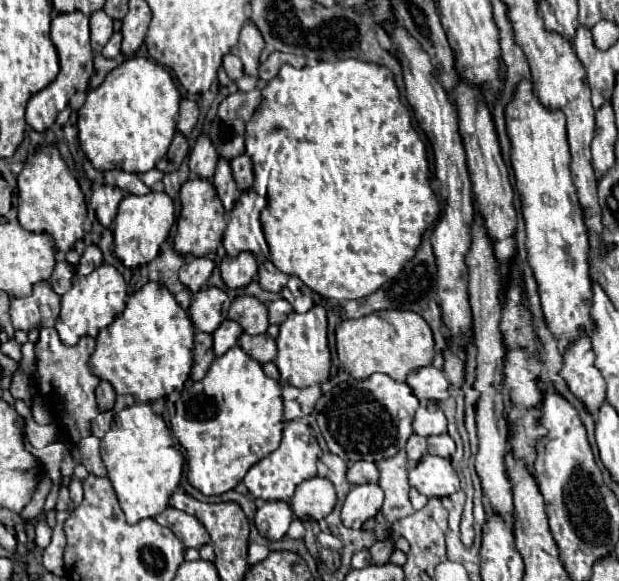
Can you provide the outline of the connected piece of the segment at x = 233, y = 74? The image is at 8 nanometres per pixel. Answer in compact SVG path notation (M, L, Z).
M227 54L223 58L223 68L227 72L227 76L231 80L239 80L243 76L243 64L241 64L241 58L235 56L235 54Z

